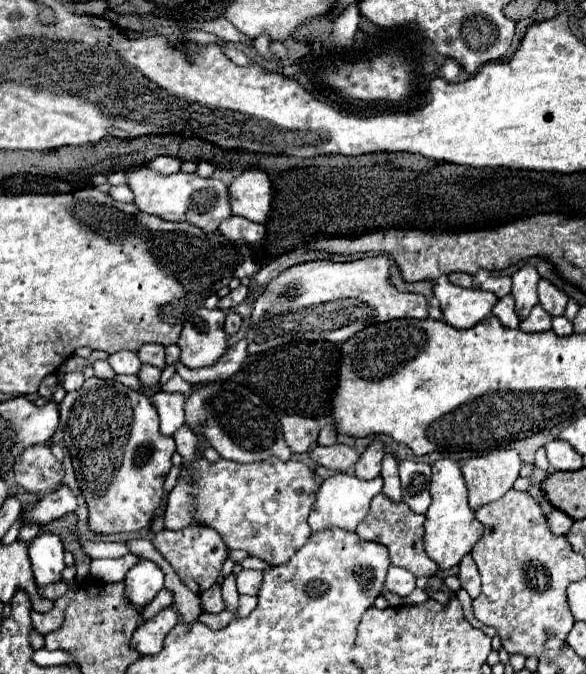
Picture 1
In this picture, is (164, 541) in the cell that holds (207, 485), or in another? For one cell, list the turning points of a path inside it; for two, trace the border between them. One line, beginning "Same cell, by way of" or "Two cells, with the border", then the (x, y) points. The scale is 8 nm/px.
Two cells, with the border (161, 528), (163, 530), (177, 531), (188, 527), (188, 525), (204, 524), (205, 526), (212, 527), (213, 530), (220, 534), (229, 550)

